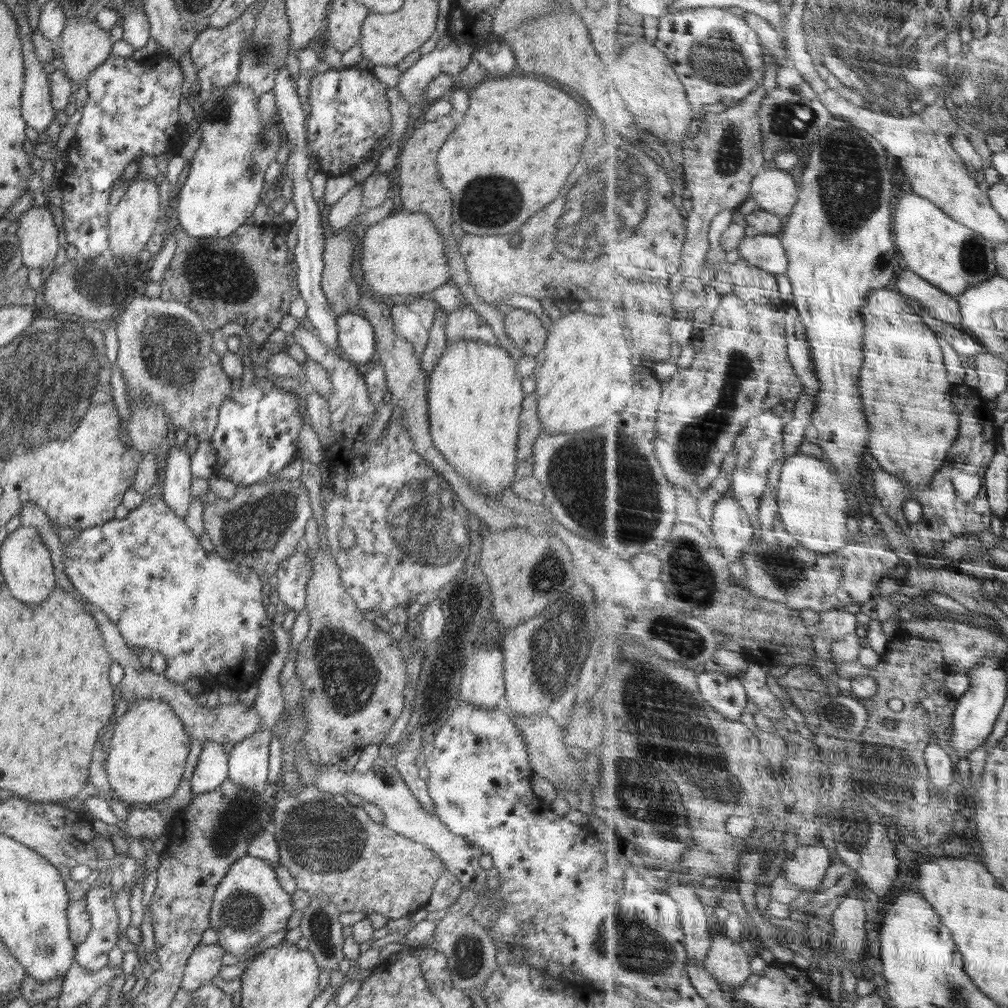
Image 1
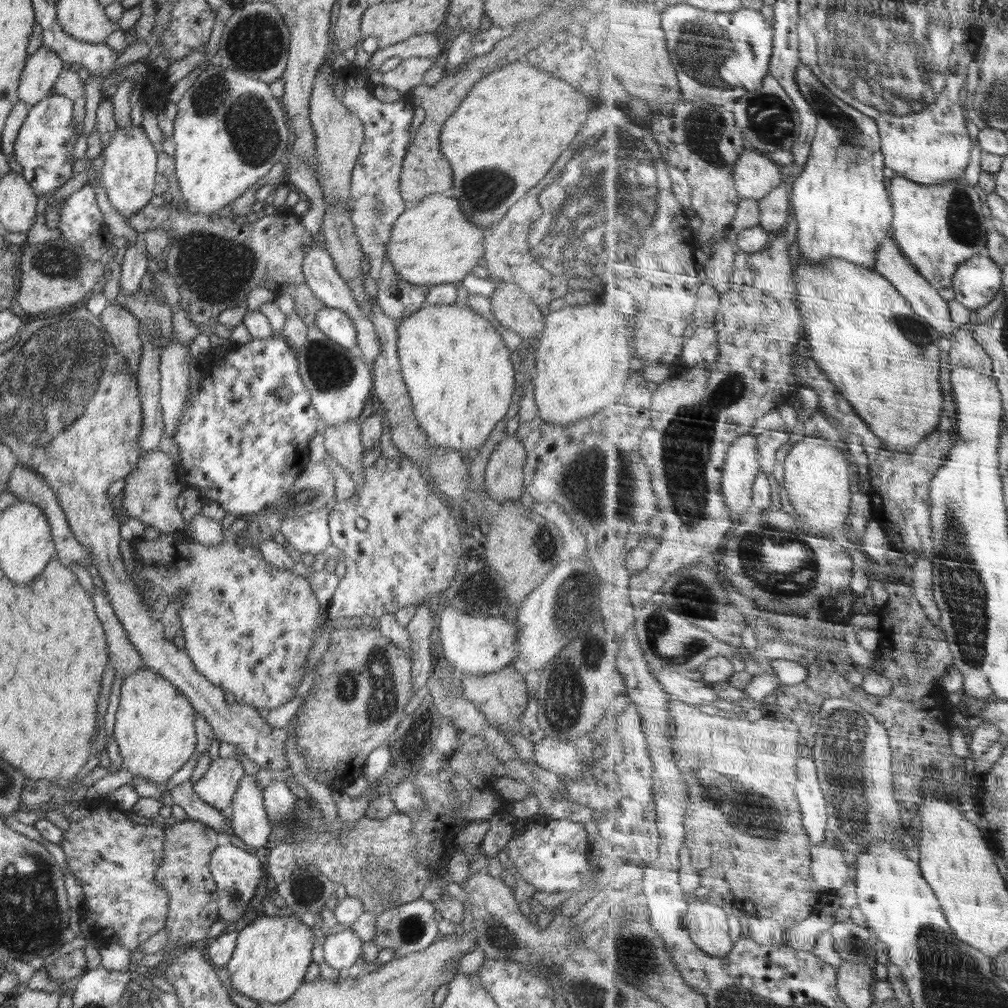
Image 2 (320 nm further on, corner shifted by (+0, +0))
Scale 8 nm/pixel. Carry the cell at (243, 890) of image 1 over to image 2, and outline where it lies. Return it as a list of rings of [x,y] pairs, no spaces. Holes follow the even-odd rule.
[[[223,841],[211,852],[209,871],[216,883],[218,920],[233,924],[243,917],[261,881],[262,857],[264,856],[261,853],[250,853],[228,841]]]

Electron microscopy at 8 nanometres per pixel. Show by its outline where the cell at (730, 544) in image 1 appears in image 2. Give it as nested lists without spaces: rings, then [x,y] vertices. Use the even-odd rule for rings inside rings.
[[[749,433],[740,437],[727,459],[723,482],[724,494],[728,502],[728,508],[731,508],[732,514],[738,514],[740,520],[744,514],[748,514],[753,509],[755,484],[759,474],[762,473],[762,464],[760,464],[760,458],[758,457],[760,457],[758,436]]]

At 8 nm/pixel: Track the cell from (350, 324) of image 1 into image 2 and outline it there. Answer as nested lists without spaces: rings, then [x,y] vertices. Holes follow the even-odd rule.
[[[321,308],[316,313],[315,324],[330,340],[337,342],[344,348],[358,349],[356,340],[356,328],[350,317],[337,308]]]

